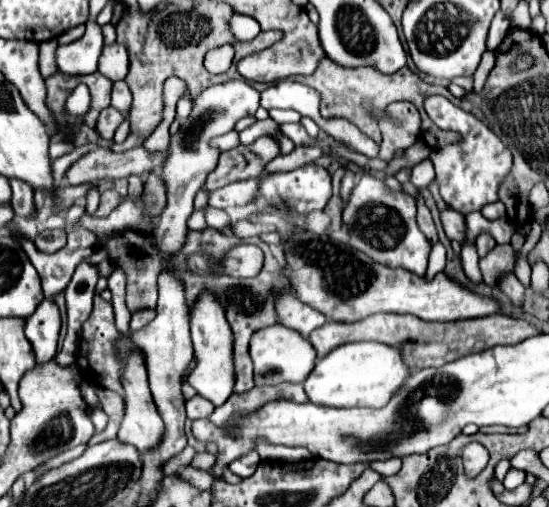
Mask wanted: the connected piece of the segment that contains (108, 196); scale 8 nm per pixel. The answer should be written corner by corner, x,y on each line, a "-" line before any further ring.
104,191
102,197
100,197
100,207
98,207
98,211
96,211
96,217
106,217
106,215
110,215
110,211
112,211
118,203
120,203
118,193
114,193
114,191

